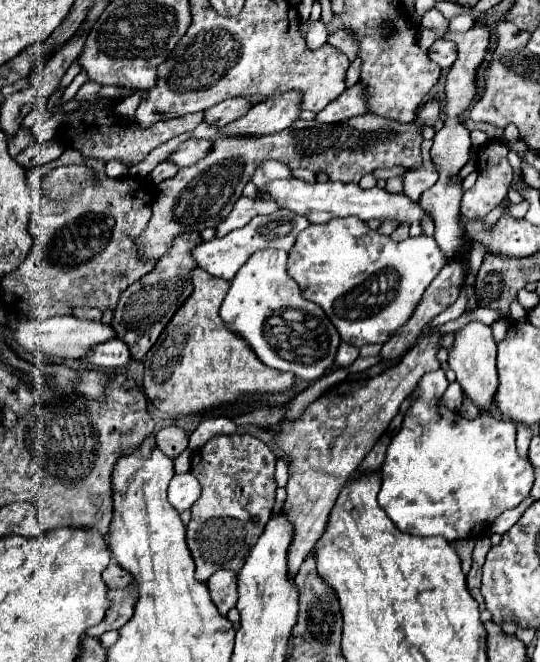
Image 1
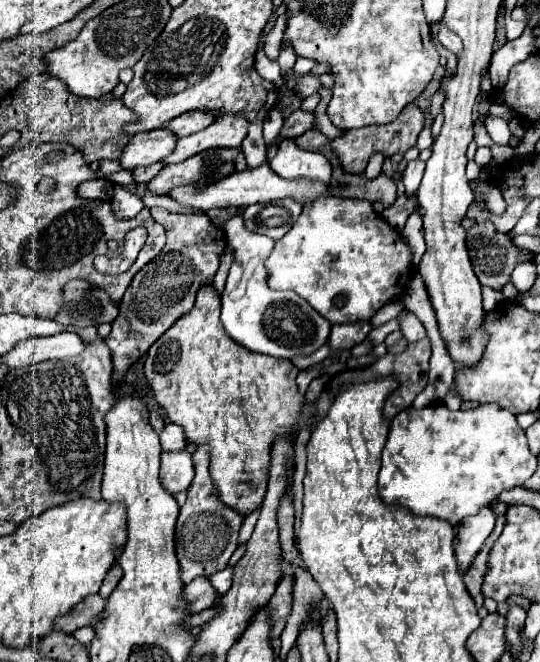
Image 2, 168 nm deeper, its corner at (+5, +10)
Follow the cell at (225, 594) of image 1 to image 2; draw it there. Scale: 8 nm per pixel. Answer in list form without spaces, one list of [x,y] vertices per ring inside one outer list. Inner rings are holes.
[[[196,577],[186,585],[184,599],[188,601],[188,609],[192,613],[198,613],[202,609],[212,607],[218,601],[218,595],[210,583],[210,577]]]

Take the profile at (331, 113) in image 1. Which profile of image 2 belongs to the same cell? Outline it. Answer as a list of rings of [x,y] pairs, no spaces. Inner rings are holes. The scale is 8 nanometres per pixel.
[[[304,109],[292,111],[292,115],[284,121],[280,139],[286,139],[286,137],[292,139],[292,137],[296,137],[296,135],[312,129],[314,121],[316,121],[316,113],[312,113],[312,111],[304,111]]]

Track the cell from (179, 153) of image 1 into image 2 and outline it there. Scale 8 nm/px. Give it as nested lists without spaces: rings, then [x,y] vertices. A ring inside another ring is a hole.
[[[154,129],[146,133],[136,133],[124,149],[120,163],[124,169],[134,169],[140,165],[152,165],[164,161],[172,149],[176,149],[178,137],[170,129]]]

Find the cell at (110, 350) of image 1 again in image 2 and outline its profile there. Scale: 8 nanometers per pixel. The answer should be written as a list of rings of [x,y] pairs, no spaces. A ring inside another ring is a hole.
[[[70,331],[56,333],[52,337],[32,337],[18,345],[18,349],[12,349],[2,357],[2,363],[8,367],[24,367],[34,365],[46,359],[66,359],[84,353],[88,343]]]

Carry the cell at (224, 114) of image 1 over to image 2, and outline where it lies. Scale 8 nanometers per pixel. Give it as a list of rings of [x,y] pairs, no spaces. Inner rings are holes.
[[[188,111],[182,113],[180,117],[176,117],[170,123],[170,129],[178,135],[178,137],[186,137],[192,133],[198,133],[202,129],[206,129],[208,125],[214,123],[214,113],[206,113],[206,111]]]

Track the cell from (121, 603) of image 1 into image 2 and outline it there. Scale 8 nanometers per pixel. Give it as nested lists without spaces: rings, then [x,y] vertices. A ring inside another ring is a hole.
[[[98,593],[92,597],[86,597],[80,605],[76,605],[72,613],[68,613],[68,617],[60,617],[60,621],[56,621],[56,631],[74,633],[80,627],[96,625],[100,621],[100,615],[106,611],[106,603],[108,599],[104,599]]]

